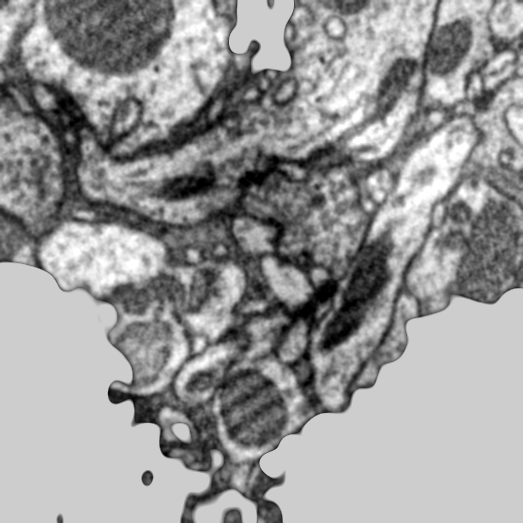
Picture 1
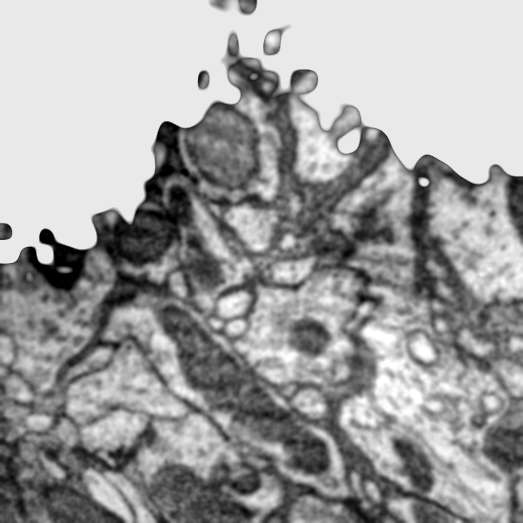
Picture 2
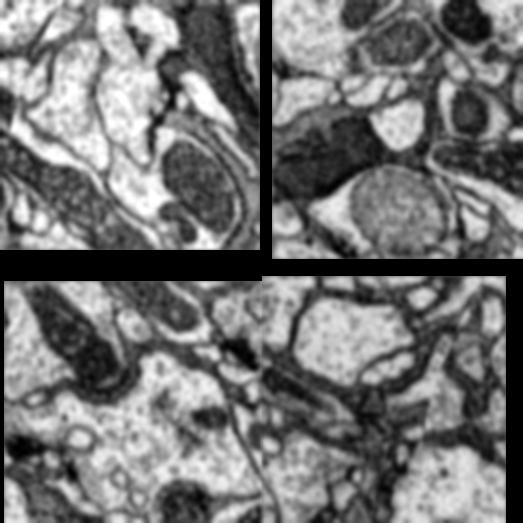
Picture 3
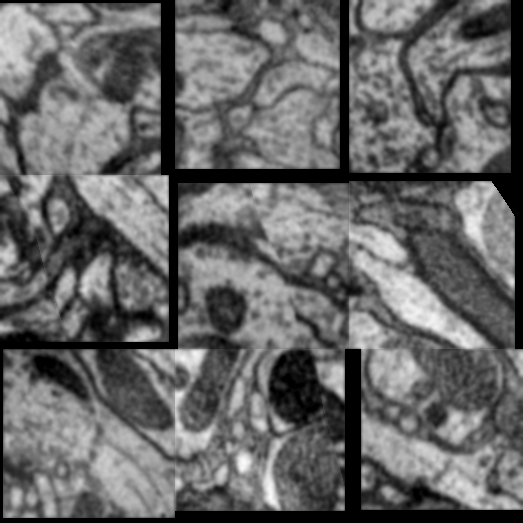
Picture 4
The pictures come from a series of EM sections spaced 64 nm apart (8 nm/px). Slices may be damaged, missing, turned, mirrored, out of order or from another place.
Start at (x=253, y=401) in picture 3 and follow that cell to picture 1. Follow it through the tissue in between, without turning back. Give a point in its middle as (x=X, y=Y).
(x=476, y=93)

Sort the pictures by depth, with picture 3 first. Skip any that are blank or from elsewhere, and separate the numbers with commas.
3, 2, 1, 4

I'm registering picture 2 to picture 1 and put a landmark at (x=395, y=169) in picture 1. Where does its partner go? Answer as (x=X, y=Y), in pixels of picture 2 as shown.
(x=321, y=424)

